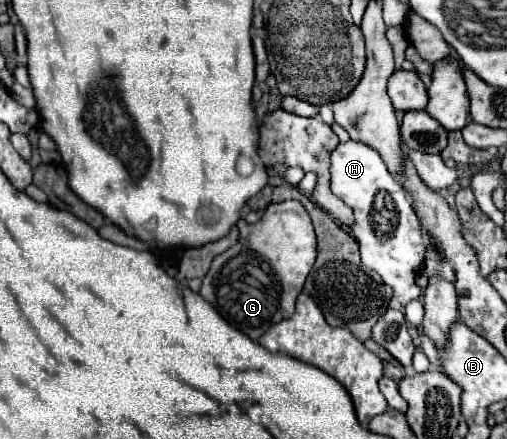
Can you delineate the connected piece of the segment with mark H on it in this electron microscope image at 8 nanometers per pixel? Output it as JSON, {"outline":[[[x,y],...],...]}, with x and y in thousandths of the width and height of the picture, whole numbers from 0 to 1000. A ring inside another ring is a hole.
{"outline":[[[708,321],[669,326],[653,349],[653,435],[677,462],[684,462],[700,485],[700,508],[688,522],[692,522],[692,535],[708,554],[712,595],[728,613],[740,613],[740,622],[755,636],[755,645],[775,658],[775,681],[787,695],[799,695],[811,681],[822,681],[830,663],[826,663],[826,654],[819,645],[819,631],[830,617],[830,604],[834,604],[834,590],[838,590],[830,513],[826,513],[822,490],[815,485],[811,462],[799,453],[799,435],[795,435],[791,417],[763,390],[763,380],[759,380],[755,362],[748,358],[748,349],[740,339],[708,326]]]}

